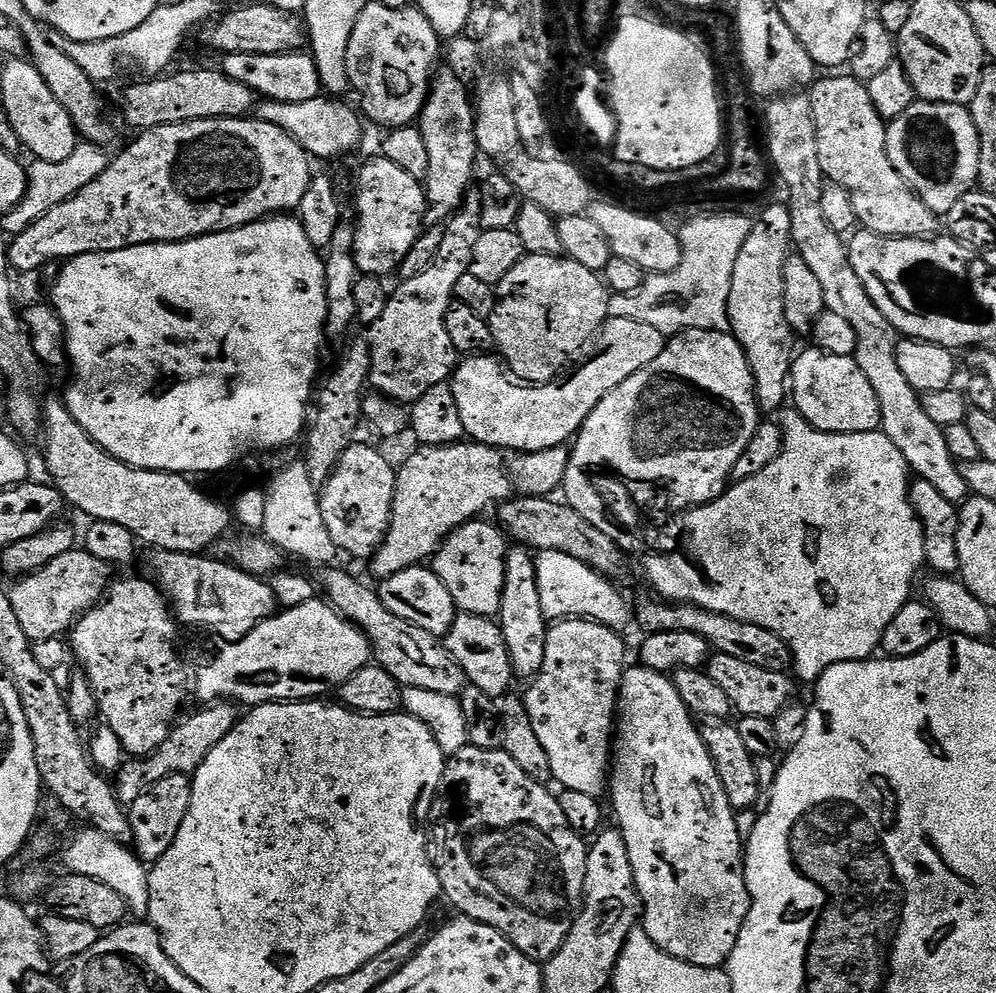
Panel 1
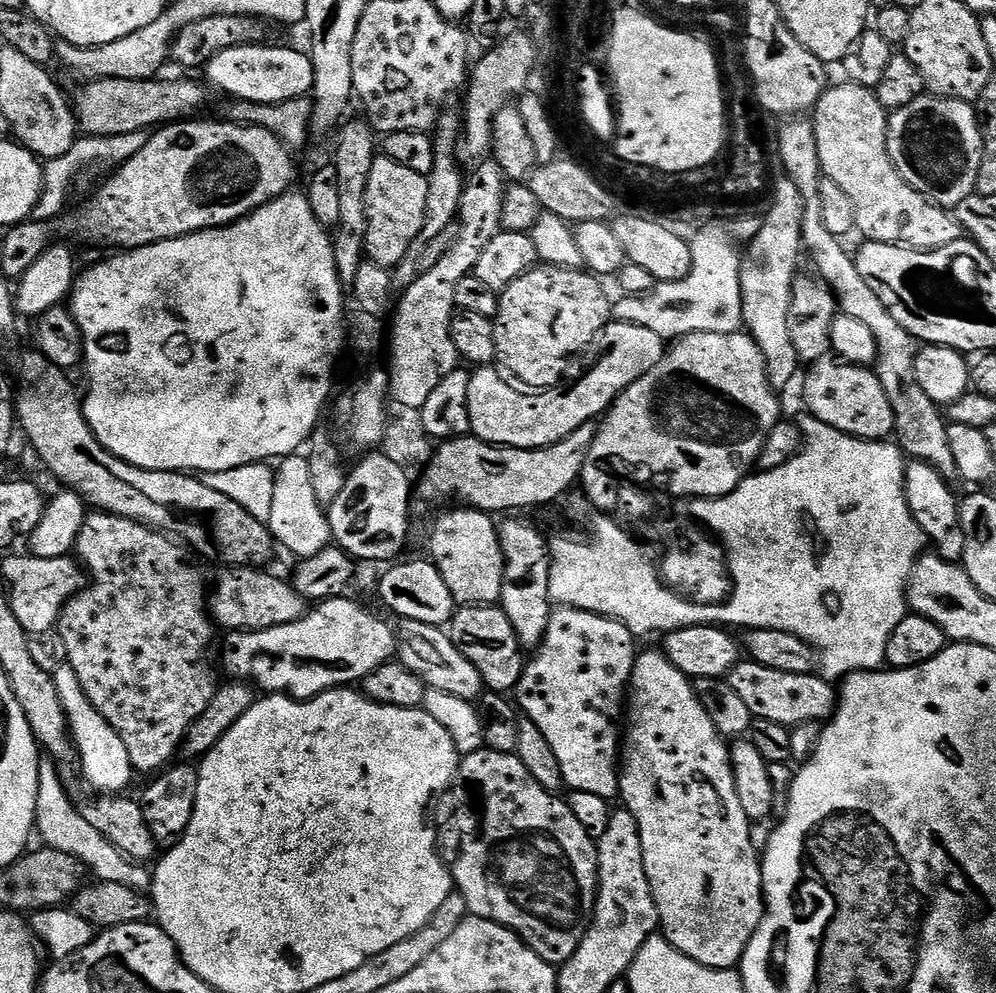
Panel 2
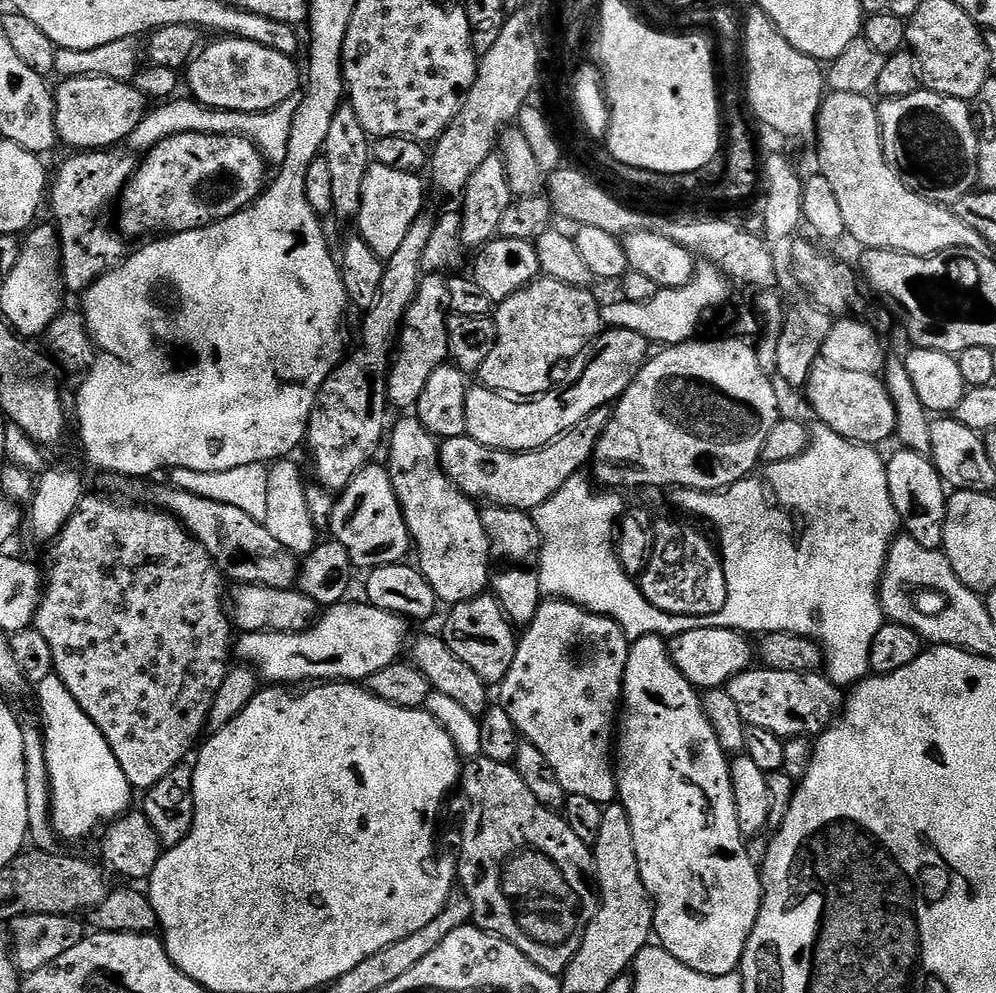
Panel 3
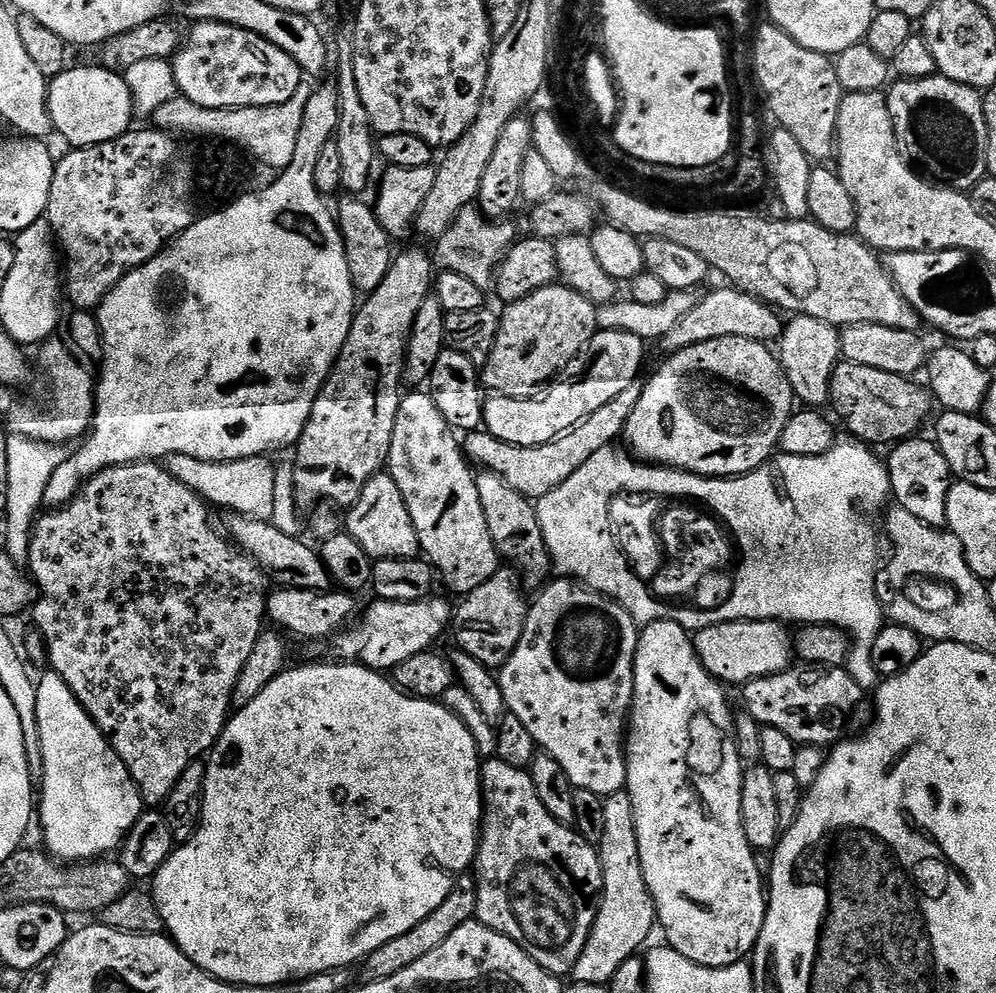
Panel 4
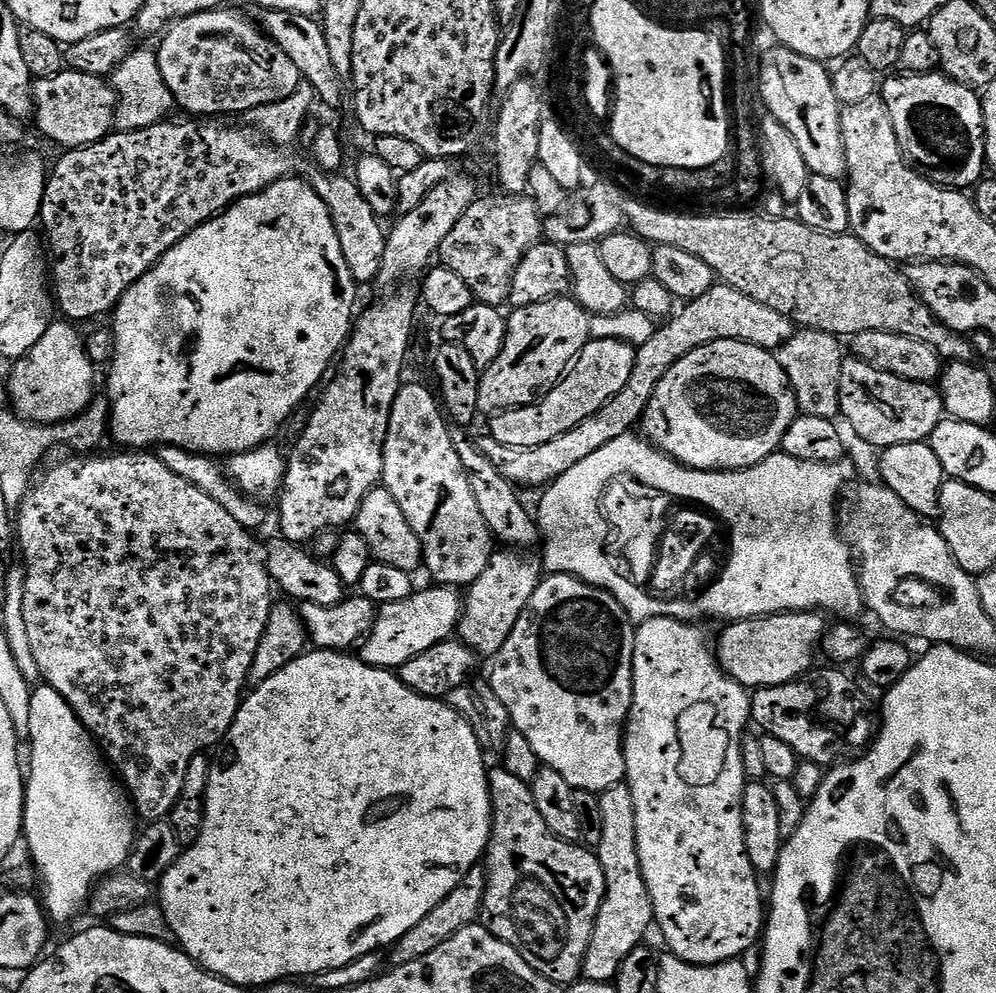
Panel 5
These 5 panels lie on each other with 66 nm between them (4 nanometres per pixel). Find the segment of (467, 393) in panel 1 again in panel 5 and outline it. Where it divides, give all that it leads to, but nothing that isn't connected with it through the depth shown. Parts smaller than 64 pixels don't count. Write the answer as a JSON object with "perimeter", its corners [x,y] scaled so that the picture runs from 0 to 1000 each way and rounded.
{"perimeter":[[[591,341],[582,353],[582,361],[566,382],[546,400],[545,403],[529,407],[523,411],[510,411],[506,415],[497,416],[493,420],[492,437],[504,449],[524,449],[535,451],[544,449],[580,429],[580,425],[588,425],[616,397],[620,397],[633,385],[633,373],[637,373],[639,350],[623,342]]]}

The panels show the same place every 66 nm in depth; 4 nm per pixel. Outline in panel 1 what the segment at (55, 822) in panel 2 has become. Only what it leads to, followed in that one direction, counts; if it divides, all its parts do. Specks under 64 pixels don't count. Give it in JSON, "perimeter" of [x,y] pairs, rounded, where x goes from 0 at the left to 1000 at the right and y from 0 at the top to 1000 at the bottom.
{"perimeter":[[[80,837],[84,838],[78,839],[64,858],[64,870],[68,873],[65,875],[71,881],[94,884],[94,888],[102,888],[105,892],[110,892],[110,896],[122,900],[129,917],[134,923],[148,923],[151,912],[150,875],[137,863],[136,857],[128,849],[110,846],[101,838]]]}

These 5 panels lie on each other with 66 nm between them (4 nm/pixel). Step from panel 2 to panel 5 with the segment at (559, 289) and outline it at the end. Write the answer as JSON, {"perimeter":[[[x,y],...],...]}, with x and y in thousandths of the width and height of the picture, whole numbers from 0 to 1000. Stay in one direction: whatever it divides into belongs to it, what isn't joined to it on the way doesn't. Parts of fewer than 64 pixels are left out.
{"perimeter":[[[569,297],[557,298],[554,302],[540,304],[536,308],[524,308],[517,311],[509,319],[510,331],[508,344],[504,348],[504,356],[491,369],[485,372],[480,397],[480,416],[497,417],[510,411],[523,411],[546,402],[577,368],[582,361],[582,353],[590,347],[594,333],[592,332],[592,316],[577,300]]]}

